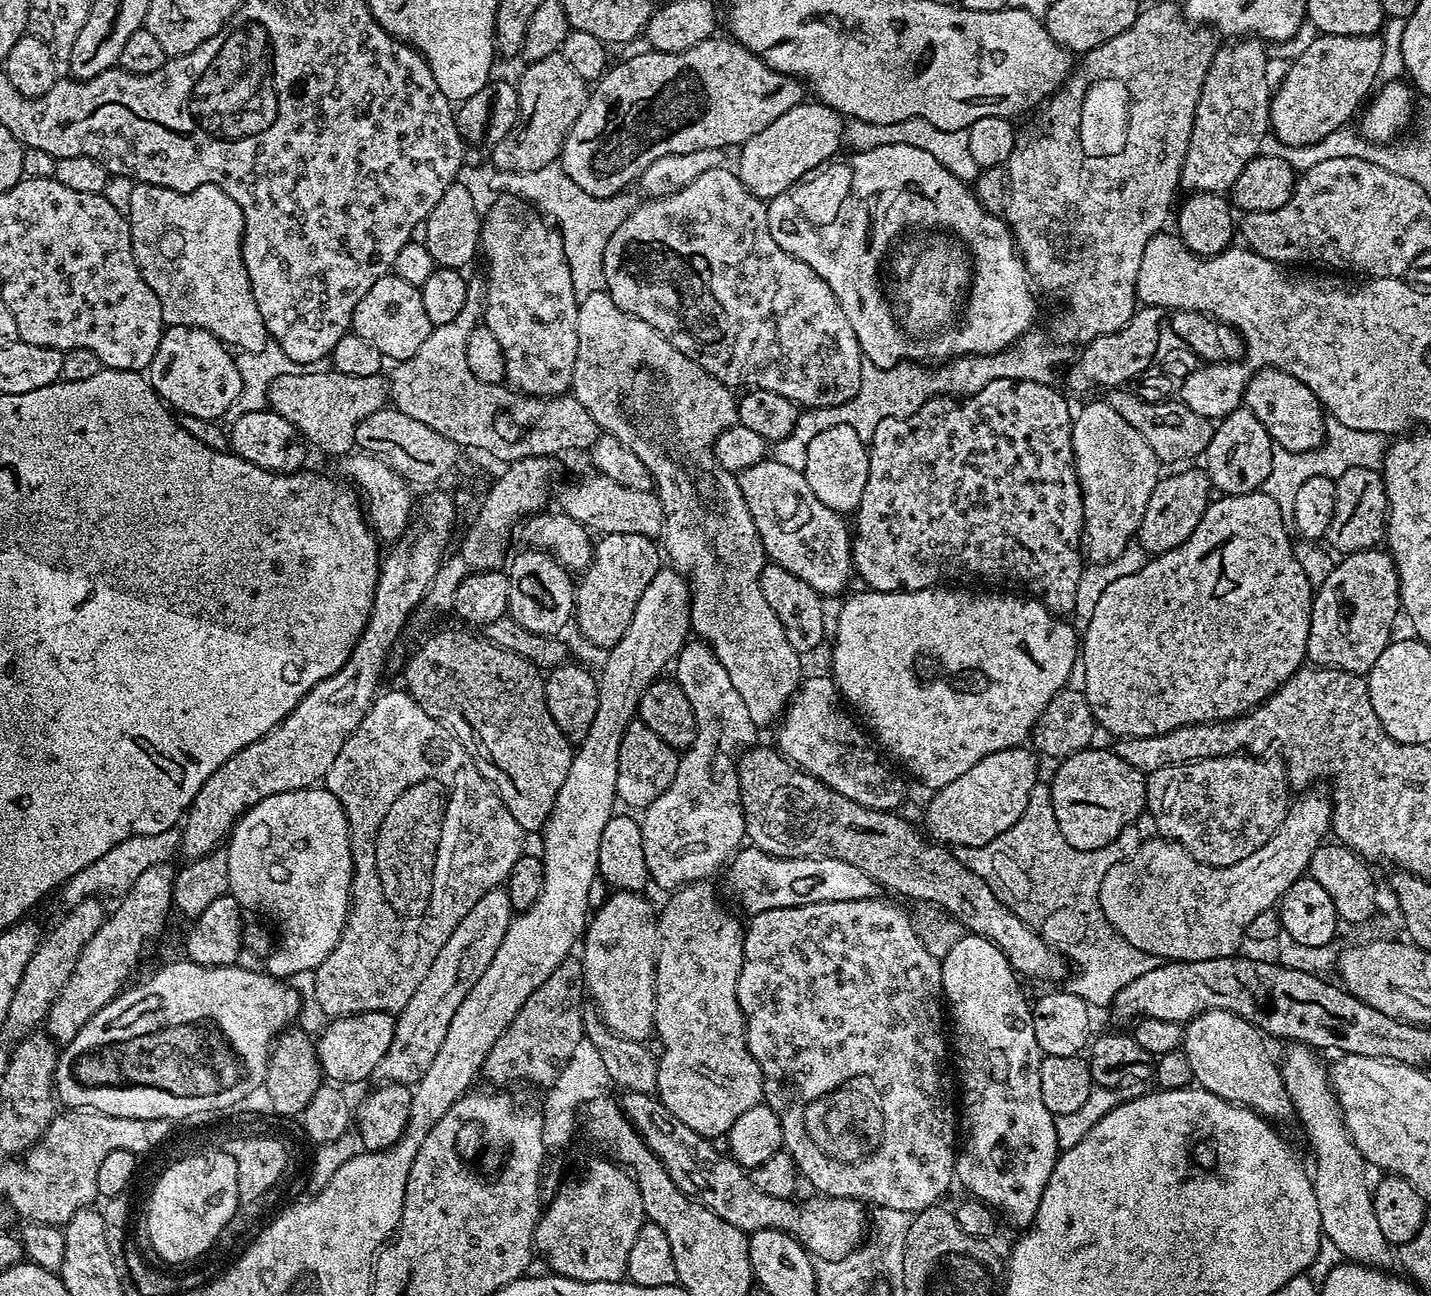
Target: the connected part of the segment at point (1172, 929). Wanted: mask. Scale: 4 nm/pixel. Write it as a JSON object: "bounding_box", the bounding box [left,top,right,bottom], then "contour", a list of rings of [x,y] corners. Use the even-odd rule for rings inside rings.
{"bounding_box":[1100,790,1333,961],"contour":[[[1316,790],[1309,791],[1301,800],[1291,801],[1282,826],[1250,858],[1215,868],[1193,858],[1181,844],[1163,838],[1145,840],[1140,845],[1138,854],[1128,860],[1110,866],[1106,878],[1102,878],[1100,887],[1100,905],[1113,928],[1130,946],[1155,956],[1161,961],[1170,960],[1213,960],[1223,956],[1237,955],[1240,943],[1245,943],[1250,922],[1266,910],[1279,905],[1282,894],[1294,886],[1300,877],[1308,872],[1310,858],[1314,850],[1325,843],[1332,827],[1333,801],[1319,796]]]}

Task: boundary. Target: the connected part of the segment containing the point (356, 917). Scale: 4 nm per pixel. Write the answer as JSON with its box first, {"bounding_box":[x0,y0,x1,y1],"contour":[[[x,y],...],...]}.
{"bounding_box":[314,691,522,1018],"contour":[[[381,691],[368,712],[362,718],[362,722],[346,738],[342,750],[338,750],[338,758],[334,758],[334,766],[330,766],[328,773],[324,775],[323,787],[328,789],[334,798],[342,806],[342,810],[348,819],[348,833],[350,834],[350,846],[352,847],[352,903],[348,905],[348,917],[346,926],[342,930],[342,938],[338,938],[338,946],[330,950],[330,958],[322,962],[315,970],[314,994],[316,995],[316,1008],[325,1012],[325,1017],[335,1018],[337,1016],[357,1016],[363,1012],[391,1012],[399,1014],[414,998],[414,990],[426,978],[426,970],[434,966],[434,958],[438,958],[438,950],[446,946],[446,938],[454,934],[458,922],[470,914],[474,902],[482,898],[491,888],[503,885],[508,879],[510,870],[514,870],[514,862],[522,855],[520,839],[522,833],[518,822],[514,822],[514,814],[506,810],[506,806],[498,798],[498,794],[487,780],[482,778],[482,774],[476,769],[476,763],[470,758],[470,754],[456,740],[452,733],[445,728],[414,698],[409,696],[407,691],[384,692]]]}

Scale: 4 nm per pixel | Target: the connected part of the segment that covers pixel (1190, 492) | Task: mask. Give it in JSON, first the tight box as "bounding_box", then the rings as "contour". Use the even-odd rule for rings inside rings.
{"bounding_box":[1136,467,1213,556],"contour":[[[1203,467],[1188,468],[1185,472],[1174,473],[1173,476],[1161,475],[1146,504],[1142,522],[1139,523],[1136,542],[1150,556],[1176,549],[1197,529],[1198,522],[1202,520],[1202,514],[1206,514],[1213,496],[1212,480]]]}

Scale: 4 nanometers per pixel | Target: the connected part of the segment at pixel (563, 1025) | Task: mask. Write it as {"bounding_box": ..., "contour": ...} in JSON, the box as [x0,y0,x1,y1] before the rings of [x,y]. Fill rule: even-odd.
{"bounding_box":[482,958,586,1090],"contour":[[[569,958],[564,960],[526,998],[522,1010],[514,1014],[514,1022],[494,1042],[494,1050],[486,1054],[486,1060],[482,1069],[482,1076],[494,1083],[496,1086],[512,1086],[515,1080],[525,1080],[528,1084],[537,1084],[540,1090],[553,1085],[561,1070],[566,1066],[578,1042],[585,1038],[584,1035],[584,1013],[586,1011],[586,989],[584,986],[584,961],[580,958]]]}

